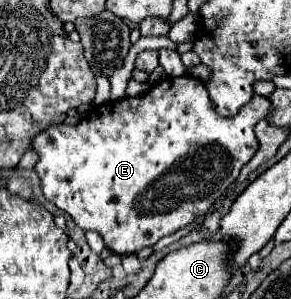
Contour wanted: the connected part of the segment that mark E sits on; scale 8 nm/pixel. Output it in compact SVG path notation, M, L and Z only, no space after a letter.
M193 76L165 78L143 96L95 106L75 126L65 122L53 124L33 136L31 150L39 156L35 172L41 180L43 196L67 212L79 228L97 230L105 246L115 254L135 254L145 246L153 246L159 238L191 224L225 194L229 184L237 180L239 170L259 150L253 130L259 120L267 118L269 108L269 100L255 94L239 114L223 118L213 110L201 80Z

